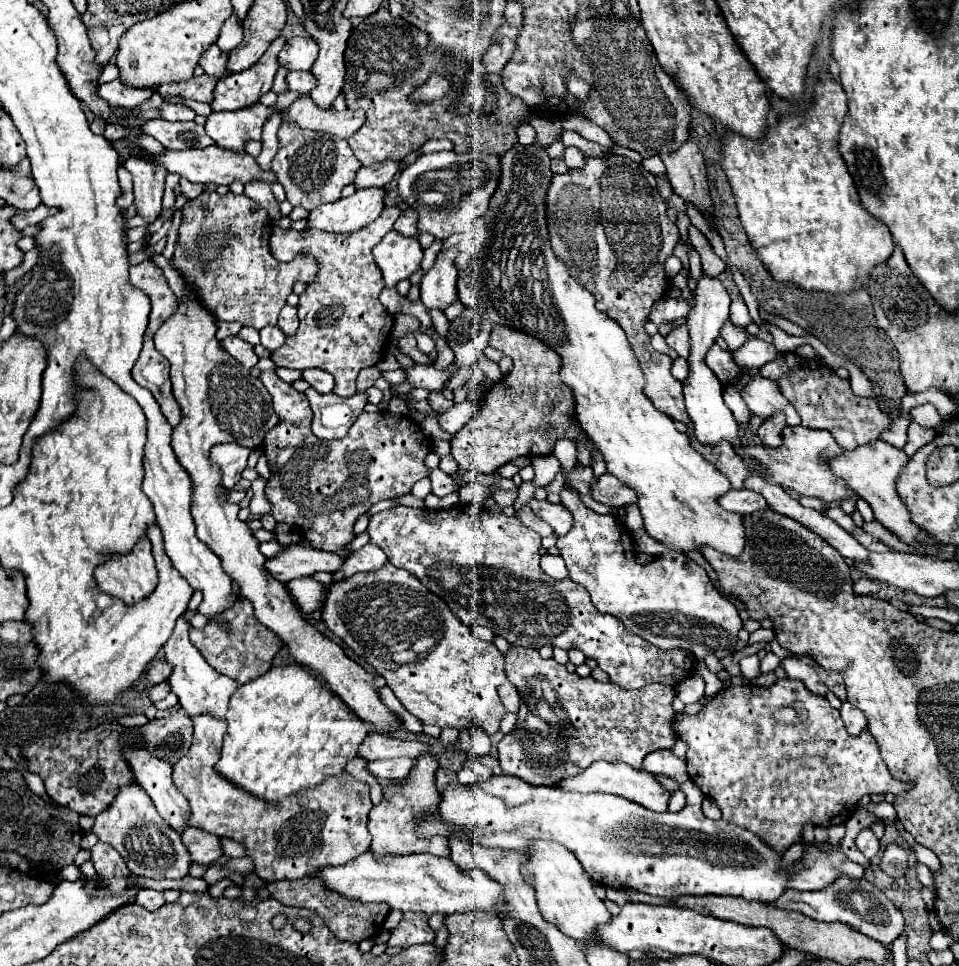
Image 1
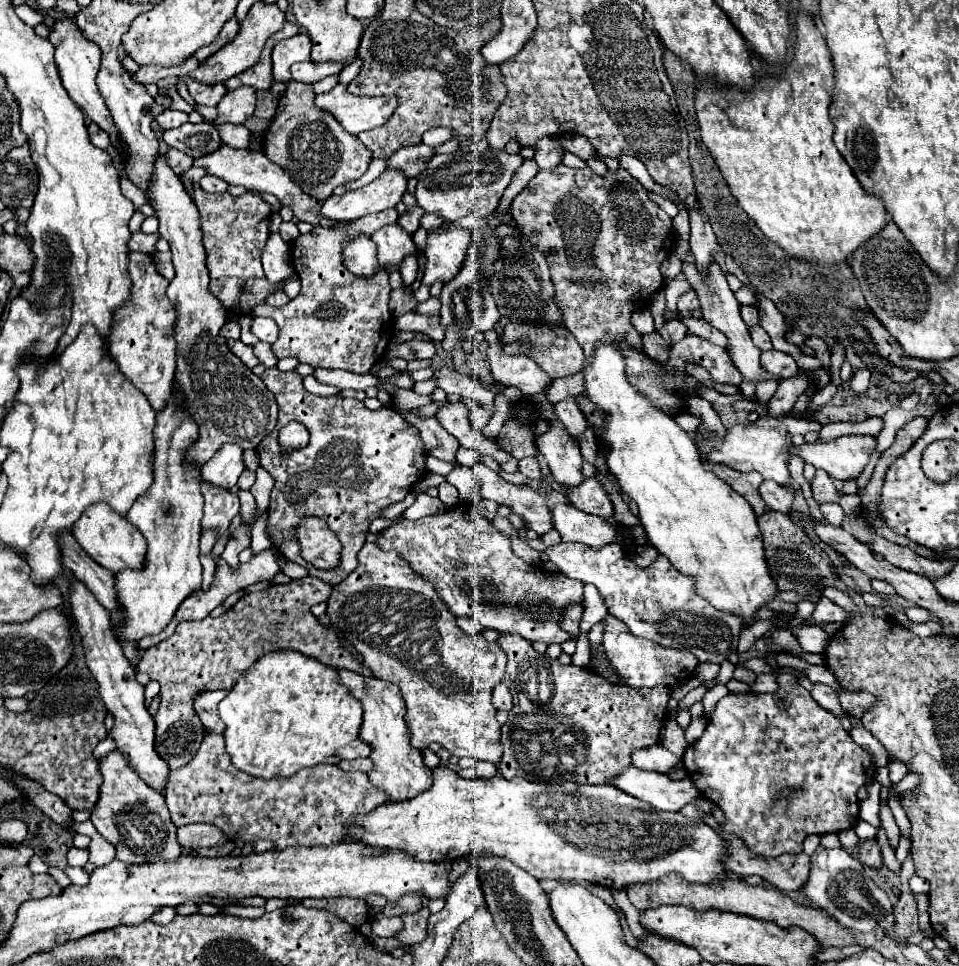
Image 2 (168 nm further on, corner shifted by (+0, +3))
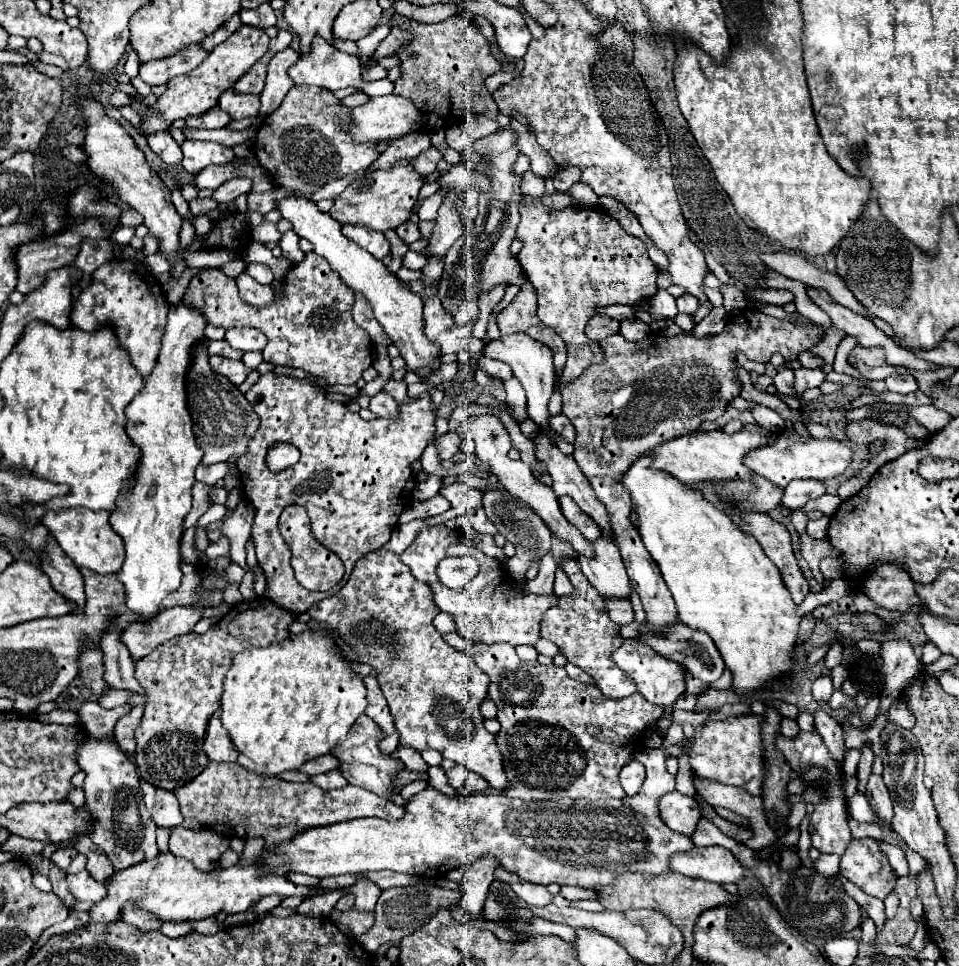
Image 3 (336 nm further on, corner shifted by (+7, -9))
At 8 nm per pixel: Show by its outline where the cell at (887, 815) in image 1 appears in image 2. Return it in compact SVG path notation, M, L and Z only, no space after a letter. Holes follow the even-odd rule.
M908 773L900 782L896 785L893 785L890 789L893 793L902 793L908 790L912 790L920 782L920 776L914 773Z

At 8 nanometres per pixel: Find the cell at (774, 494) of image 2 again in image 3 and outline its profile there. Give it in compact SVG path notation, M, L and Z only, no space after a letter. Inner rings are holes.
M793 480L785 488L785 496L781 504L795 510L795 508L803 508L809 500L815 500L823 494L825 494L825 484L819 480Z

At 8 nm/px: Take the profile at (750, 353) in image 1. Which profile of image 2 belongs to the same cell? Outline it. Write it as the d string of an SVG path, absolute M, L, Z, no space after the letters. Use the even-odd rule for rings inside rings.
M774 348L762 352L762 364L776 378L792 378L798 374L798 366L796 366L794 358L790 354L784 354Z

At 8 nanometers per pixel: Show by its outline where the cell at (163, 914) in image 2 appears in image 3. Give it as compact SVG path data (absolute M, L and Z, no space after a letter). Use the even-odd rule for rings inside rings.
M127 902L123 907L121 918L141 930L159 930L161 928L161 922L157 918L130 902Z

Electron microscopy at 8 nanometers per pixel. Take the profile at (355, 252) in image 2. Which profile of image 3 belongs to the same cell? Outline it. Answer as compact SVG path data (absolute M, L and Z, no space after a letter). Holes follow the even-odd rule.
M291 196L281 200L277 210L283 214L285 220L293 224L293 230L297 232L299 238L307 238L315 246L315 254L323 256L351 290L367 296L377 322L399 348L401 358L407 362L409 370L413 372L429 370L433 374L441 368L441 350L423 332L423 304L419 296L413 296L413 292L409 292L409 288L405 288L405 284L395 274L387 272L383 262L371 258L369 252L365 252L351 240L345 240L345 236L341 234L341 224L333 220L327 212L319 212L317 204L305 198Z

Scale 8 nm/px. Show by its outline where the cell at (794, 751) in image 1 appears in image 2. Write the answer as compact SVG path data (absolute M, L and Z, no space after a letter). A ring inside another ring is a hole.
M780 672L776 682L778 690L774 694L726 694L716 704L702 738L696 740L694 746L688 746L682 756L686 774L702 798L714 802L724 812L720 828L744 840L748 850L764 858L802 852L802 842L808 834L820 836L852 828L858 820L856 794L876 776L872 756L850 738L832 712L826 712L812 700L796 676Z

